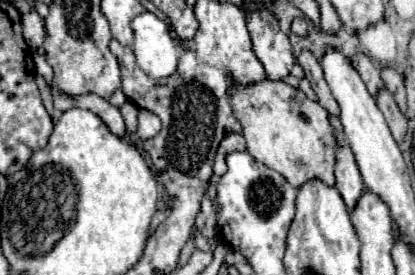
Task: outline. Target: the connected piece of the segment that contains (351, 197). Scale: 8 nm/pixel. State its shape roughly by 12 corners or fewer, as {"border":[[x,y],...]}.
{"border":[[332,117],[338,139],[336,189],[352,211],[364,193],[356,159],[346,145],[338,117]]}

